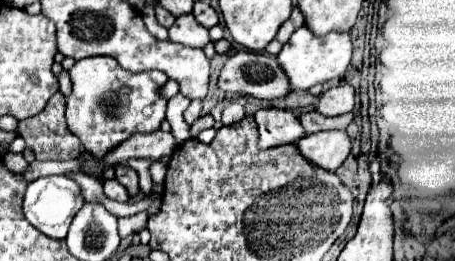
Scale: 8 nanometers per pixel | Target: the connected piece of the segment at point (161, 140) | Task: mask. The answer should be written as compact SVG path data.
M154 131L150 135L132 135L126 139L120 147L110 151L104 159L94 159L90 153L84 153L84 165L90 171L102 171L104 167L110 167L116 161L128 161L132 157L142 157L142 159L160 159L164 155L172 155L176 147L176 139L172 133L166 131Z

